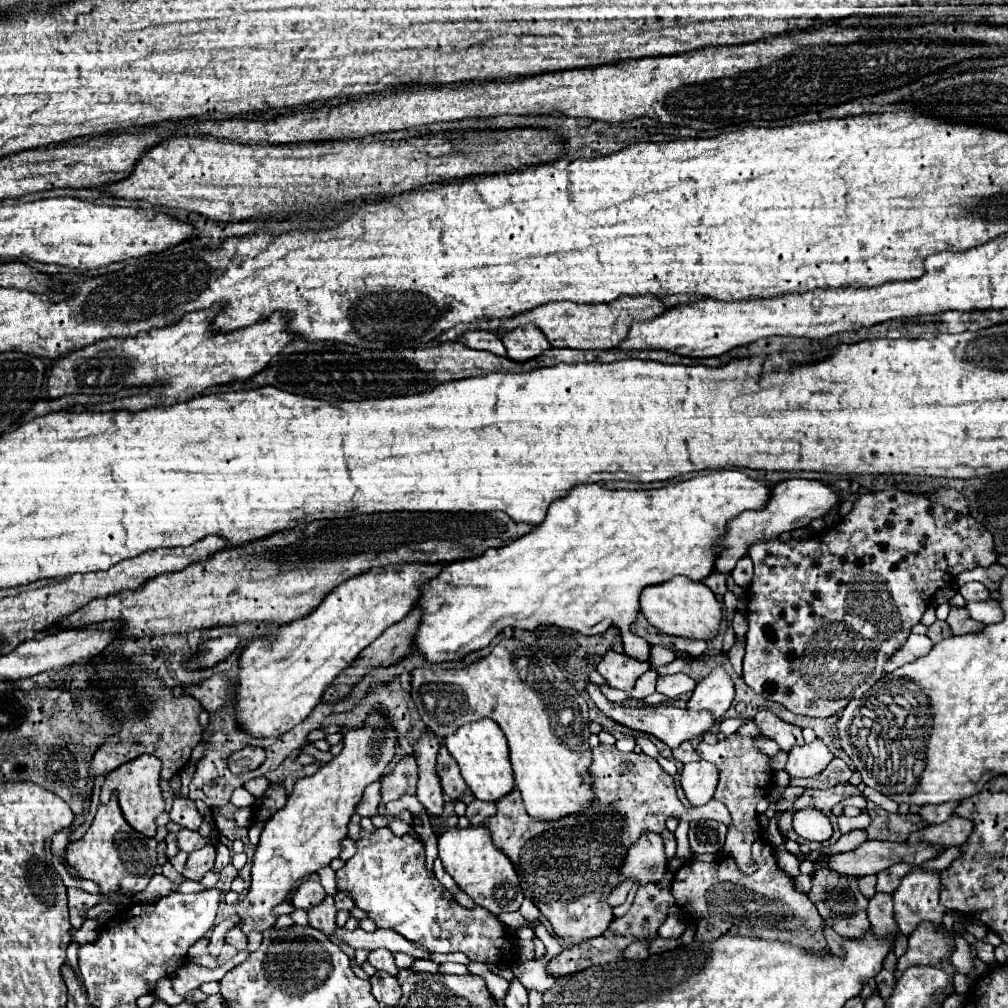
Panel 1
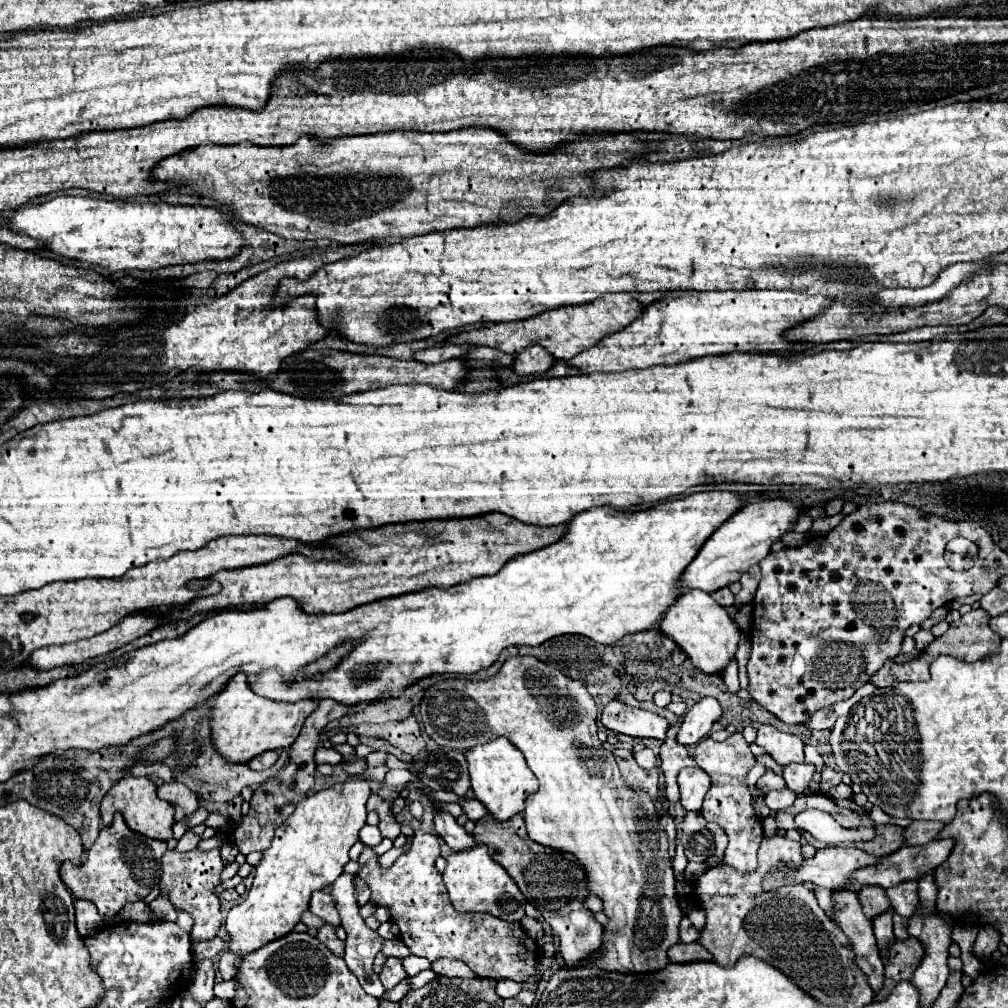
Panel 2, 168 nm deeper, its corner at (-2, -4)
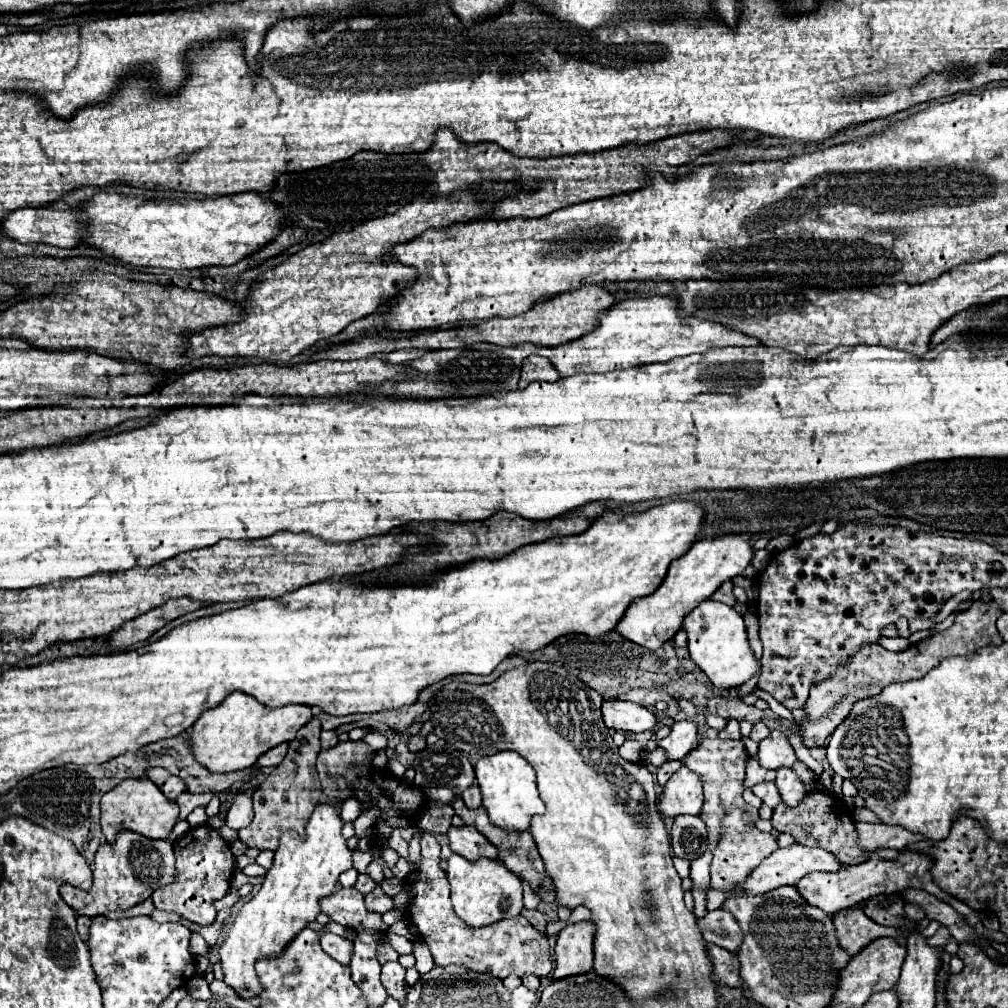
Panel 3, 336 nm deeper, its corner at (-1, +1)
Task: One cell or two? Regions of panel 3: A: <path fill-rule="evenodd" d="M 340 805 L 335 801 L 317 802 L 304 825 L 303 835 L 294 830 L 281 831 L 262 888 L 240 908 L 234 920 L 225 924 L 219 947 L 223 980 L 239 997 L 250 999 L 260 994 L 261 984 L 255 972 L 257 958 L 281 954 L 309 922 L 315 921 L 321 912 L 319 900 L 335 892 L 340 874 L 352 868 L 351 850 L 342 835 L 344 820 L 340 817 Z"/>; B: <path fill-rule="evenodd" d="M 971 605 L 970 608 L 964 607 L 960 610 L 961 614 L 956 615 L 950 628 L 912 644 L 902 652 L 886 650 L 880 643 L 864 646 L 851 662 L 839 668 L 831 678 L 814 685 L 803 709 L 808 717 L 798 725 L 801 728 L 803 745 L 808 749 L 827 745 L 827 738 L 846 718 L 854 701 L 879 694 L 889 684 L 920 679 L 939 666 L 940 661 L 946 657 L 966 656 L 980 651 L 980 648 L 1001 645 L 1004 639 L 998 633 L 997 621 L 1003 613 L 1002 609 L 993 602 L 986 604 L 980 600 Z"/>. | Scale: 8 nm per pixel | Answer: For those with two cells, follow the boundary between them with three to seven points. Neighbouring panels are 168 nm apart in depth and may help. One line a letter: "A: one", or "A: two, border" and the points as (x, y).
A: one
B: one

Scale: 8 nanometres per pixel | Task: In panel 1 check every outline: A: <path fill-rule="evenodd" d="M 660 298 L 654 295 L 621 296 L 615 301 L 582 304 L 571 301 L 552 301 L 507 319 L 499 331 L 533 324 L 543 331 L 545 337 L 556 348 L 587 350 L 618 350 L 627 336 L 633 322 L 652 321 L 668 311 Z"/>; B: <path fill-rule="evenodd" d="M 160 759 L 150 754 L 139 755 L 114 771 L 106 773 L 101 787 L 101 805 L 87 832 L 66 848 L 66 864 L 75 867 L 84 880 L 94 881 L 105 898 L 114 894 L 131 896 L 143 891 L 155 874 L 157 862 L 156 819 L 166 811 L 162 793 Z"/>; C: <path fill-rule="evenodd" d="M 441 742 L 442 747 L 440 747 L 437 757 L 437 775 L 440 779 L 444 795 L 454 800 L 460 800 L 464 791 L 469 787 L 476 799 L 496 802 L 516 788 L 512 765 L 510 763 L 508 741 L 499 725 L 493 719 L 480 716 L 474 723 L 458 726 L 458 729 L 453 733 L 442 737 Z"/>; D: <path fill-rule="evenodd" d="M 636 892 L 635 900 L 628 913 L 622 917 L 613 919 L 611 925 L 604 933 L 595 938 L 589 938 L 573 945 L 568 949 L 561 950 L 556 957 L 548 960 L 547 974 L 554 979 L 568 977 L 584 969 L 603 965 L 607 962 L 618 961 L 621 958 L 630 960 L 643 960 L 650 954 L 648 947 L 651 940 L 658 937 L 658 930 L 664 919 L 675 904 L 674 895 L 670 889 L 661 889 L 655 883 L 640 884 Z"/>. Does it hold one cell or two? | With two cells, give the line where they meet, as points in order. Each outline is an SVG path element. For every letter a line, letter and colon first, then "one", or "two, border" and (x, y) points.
A: one
B: two, border (101, 802), (107, 802), (109, 797), (115, 792), (124, 820), (132, 828), (152, 838)
C: two, border (442, 746), (455, 761), (462, 779), (468, 786)
D: two, border (649, 942), (644, 940), (631, 942), (622, 951), (623, 957)

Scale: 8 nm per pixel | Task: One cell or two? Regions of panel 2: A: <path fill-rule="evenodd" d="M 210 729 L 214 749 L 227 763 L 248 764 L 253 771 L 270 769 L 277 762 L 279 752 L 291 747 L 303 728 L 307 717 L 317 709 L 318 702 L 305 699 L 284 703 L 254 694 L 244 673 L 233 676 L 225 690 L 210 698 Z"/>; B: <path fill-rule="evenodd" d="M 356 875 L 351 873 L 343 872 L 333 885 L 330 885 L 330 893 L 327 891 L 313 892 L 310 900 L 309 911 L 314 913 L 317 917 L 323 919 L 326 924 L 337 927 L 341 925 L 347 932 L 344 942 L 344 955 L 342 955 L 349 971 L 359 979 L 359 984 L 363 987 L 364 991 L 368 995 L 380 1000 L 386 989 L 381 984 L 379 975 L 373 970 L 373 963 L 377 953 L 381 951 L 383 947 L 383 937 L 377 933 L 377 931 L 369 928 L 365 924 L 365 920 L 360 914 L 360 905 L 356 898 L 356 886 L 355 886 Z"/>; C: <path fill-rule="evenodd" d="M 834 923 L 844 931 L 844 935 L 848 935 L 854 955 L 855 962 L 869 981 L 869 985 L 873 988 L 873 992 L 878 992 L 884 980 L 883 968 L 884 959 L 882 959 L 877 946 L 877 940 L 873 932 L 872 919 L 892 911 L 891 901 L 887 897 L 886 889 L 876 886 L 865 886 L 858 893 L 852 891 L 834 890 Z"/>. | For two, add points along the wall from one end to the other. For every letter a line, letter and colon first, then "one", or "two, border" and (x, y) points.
A: two, border (277, 750), (264, 750), (257, 754), (248, 764)
B: two, border (330, 892), (335, 899), (340, 924)
C: two, border (858, 894), (861, 910), (871, 920)

